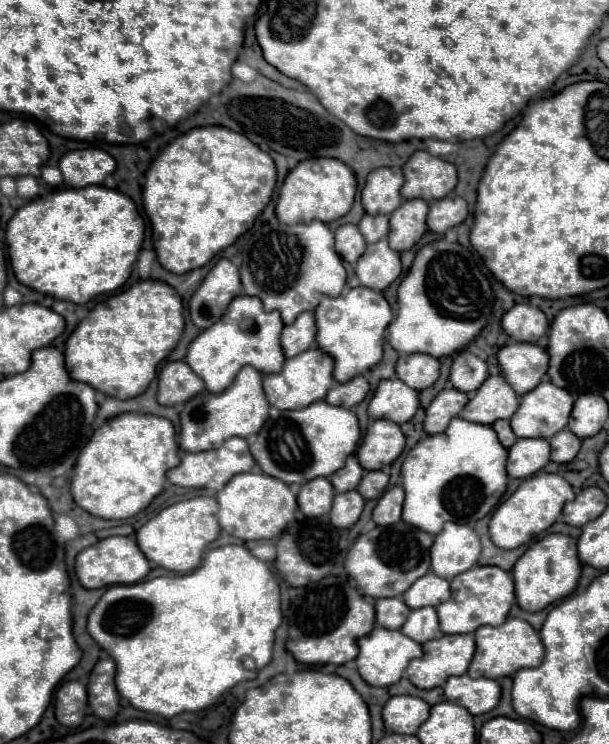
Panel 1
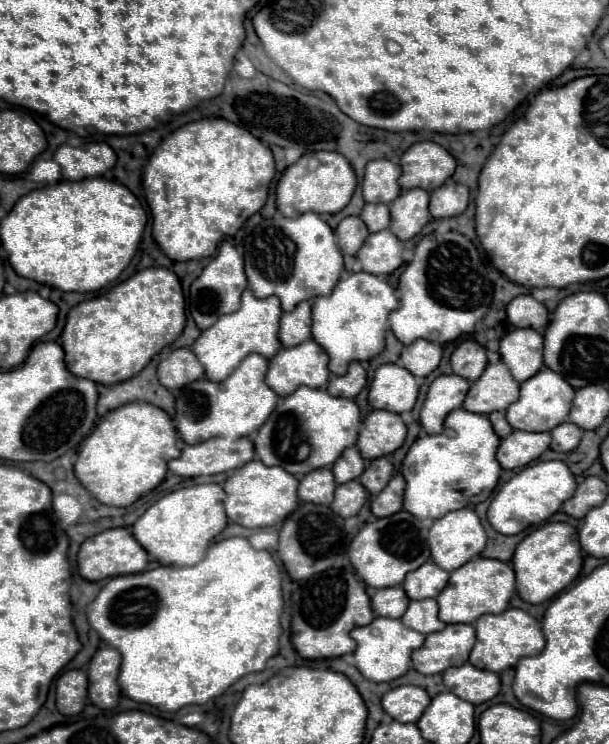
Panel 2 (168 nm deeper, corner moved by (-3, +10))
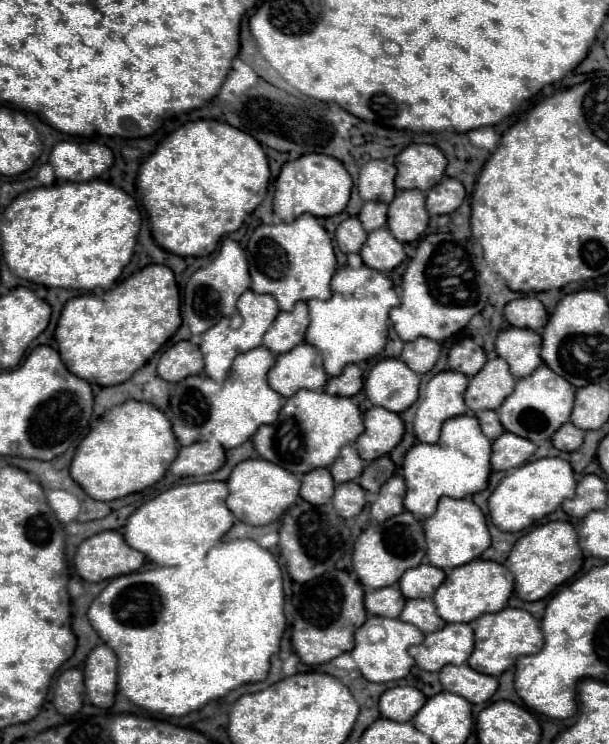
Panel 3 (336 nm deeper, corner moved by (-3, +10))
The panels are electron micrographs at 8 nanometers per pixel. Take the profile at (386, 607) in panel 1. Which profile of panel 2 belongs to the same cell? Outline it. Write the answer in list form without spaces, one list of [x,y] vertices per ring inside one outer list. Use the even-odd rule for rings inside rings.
[[[401,586],[395,588],[381,588],[371,598],[375,616],[387,616],[387,618],[401,618],[403,612],[409,606],[409,598],[403,592]]]

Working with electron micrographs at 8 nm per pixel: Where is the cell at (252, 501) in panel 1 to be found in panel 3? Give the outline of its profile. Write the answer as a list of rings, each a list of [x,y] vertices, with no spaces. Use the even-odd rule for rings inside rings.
[[[251,458],[251,460],[239,462],[233,468],[227,480],[227,486],[229,486],[227,506],[235,514],[235,518],[251,526],[263,526],[263,524],[279,520],[281,514],[295,504],[301,482],[293,472],[287,472],[285,468],[279,468],[277,464],[271,464],[269,460]]]

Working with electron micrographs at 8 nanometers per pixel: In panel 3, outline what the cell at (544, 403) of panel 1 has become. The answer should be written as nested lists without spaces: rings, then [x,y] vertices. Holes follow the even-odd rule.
[[[541,364],[531,376],[525,376],[517,382],[513,394],[507,396],[507,400],[497,410],[499,420],[507,432],[523,436],[535,444],[541,440],[549,440],[565,422],[569,422],[575,392],[577,388],[573,384],[551,372],[547,364]]]

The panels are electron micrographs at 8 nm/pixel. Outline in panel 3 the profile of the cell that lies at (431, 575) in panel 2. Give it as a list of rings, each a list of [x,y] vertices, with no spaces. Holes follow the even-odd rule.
[[[421,564],[417,568],[409,568],[401,580],[399,590],[405,598],[431,598],[439,584],[445,580],[445,572],[431,564]]]

